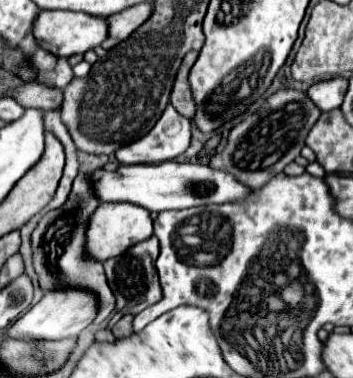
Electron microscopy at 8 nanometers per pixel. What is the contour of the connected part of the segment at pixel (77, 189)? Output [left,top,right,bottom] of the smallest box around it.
[31,173,115,321]

